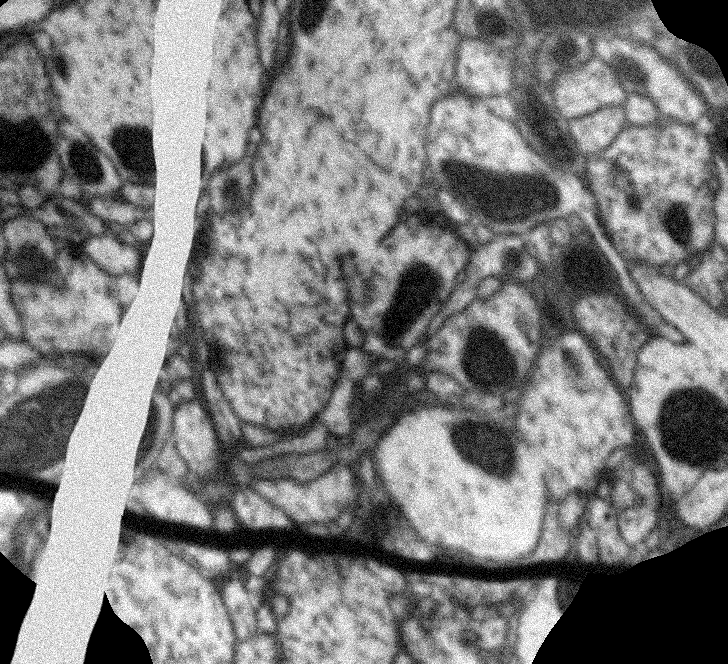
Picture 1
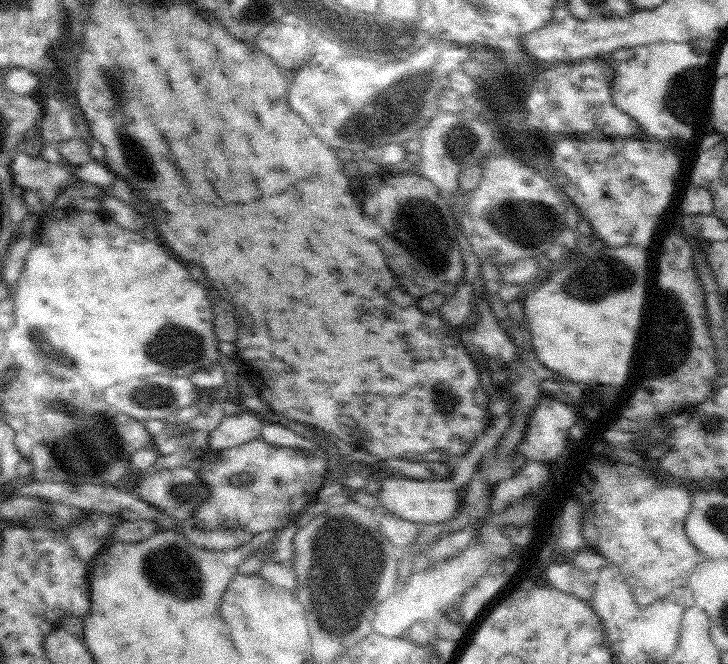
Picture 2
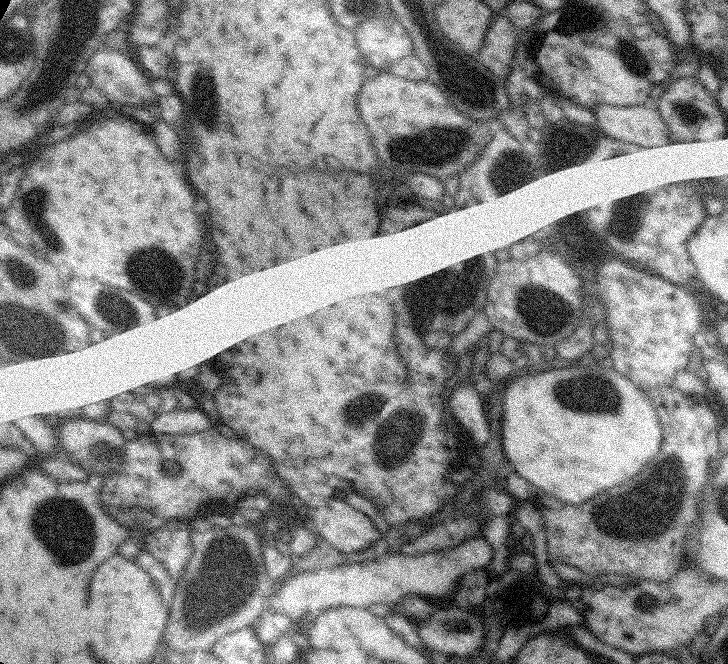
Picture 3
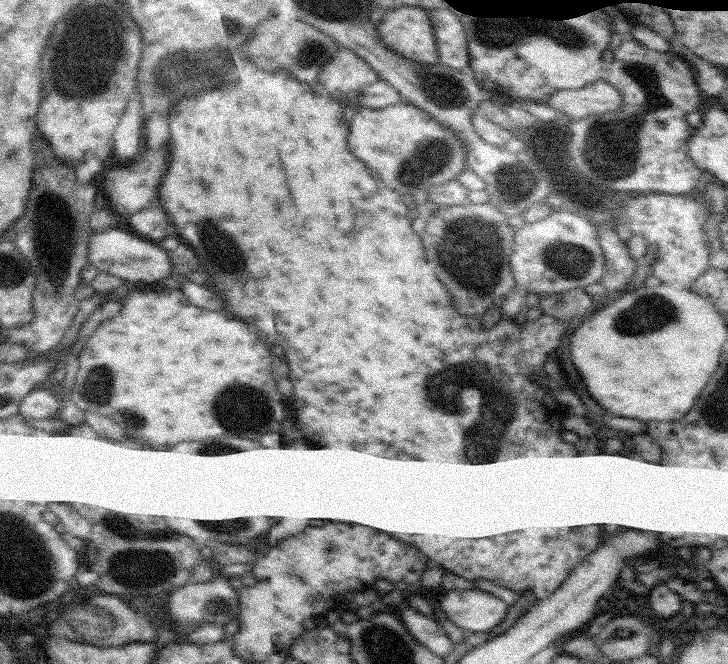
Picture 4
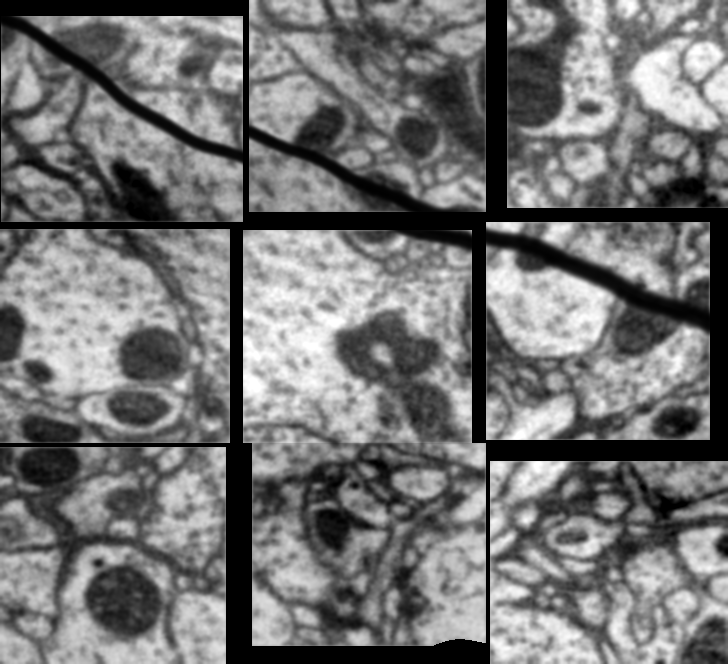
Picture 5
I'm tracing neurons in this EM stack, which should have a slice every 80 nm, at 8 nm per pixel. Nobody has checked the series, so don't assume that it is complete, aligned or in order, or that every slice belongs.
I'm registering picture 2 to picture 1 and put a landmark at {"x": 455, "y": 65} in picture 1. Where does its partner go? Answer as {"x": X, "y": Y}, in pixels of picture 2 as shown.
{"x": 275, "y": 58}

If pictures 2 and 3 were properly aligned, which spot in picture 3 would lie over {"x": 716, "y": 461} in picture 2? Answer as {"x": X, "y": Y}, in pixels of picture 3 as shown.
{"x": 639, "y": 635}

